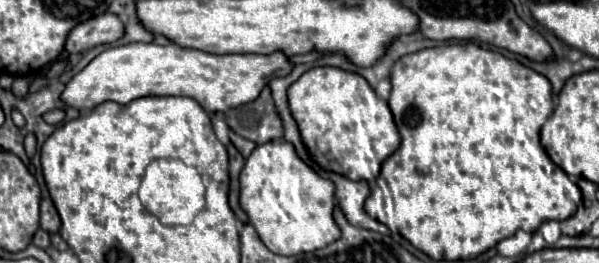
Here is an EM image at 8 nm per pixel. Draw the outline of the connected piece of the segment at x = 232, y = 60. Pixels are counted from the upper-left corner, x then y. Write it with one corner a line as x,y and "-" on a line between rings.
124,44
112,46
80,70
62,92
62,100
82,112
102,102
128,104
144,96
188,96
206,112
226,112
230,108
254,102
268,80
290,74
294,64
284,52
268,56
258,54
206,54
200,50
182,50
176,44

